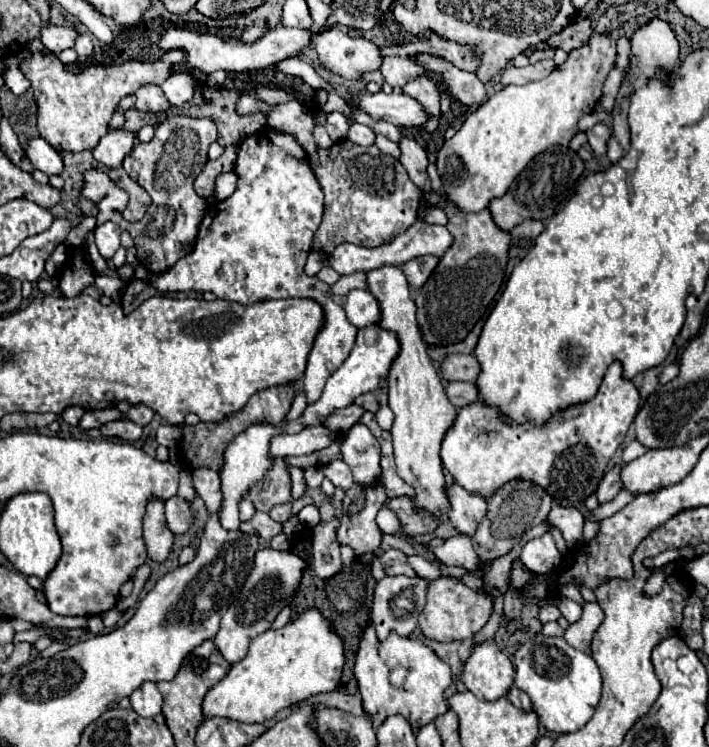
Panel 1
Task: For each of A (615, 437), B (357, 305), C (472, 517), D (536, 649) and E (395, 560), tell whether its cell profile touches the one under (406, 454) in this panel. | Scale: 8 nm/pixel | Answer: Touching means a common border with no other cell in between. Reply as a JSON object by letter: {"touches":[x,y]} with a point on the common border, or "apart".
{"A":{"touches":[443,438]},"B":{"touches":[378,302]},"C":{"touches":[448,500]},"D":"apart","E":"apart"}

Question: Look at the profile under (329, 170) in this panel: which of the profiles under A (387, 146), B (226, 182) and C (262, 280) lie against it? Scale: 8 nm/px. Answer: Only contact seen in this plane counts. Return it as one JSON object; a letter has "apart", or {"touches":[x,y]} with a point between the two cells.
{"A":{"touches":[385,153]},"B":"apart","C":{"touches":[323,199]}}

